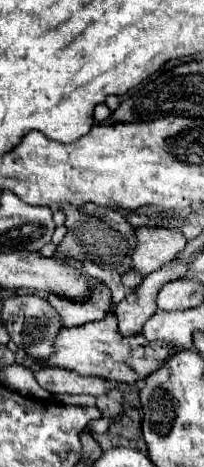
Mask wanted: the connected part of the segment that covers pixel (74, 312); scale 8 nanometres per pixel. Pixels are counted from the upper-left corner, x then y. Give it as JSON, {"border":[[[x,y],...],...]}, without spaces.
{"border":[[[100,285],[82,303],[72,303],[72,301],[56,297],[56,295],[50,295],[48,301],[62,315],[64,327],[78,327],[78,325],[84,325],[90,321],[100,321],[106,315],[106,311],[110,307],[110,289]]]}

